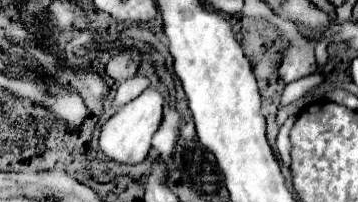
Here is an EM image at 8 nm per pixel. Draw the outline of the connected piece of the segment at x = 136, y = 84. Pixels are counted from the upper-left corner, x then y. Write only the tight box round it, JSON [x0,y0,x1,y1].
[113,75,149,107]

